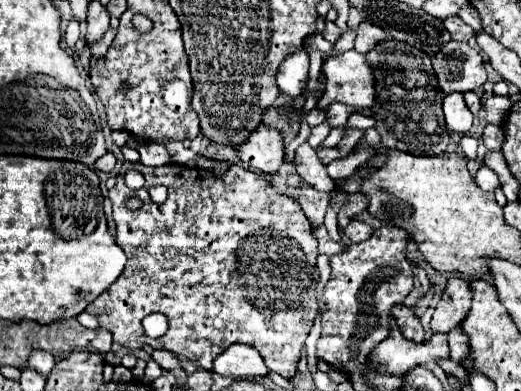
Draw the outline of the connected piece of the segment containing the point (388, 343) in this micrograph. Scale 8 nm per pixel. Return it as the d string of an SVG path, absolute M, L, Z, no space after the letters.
M392 319L392 335L372 351L370 365L374 365L382 373L402 375L412 367L446 357L450 357L447 334L434 333L428 341L412 343L402 337L396 321Z

